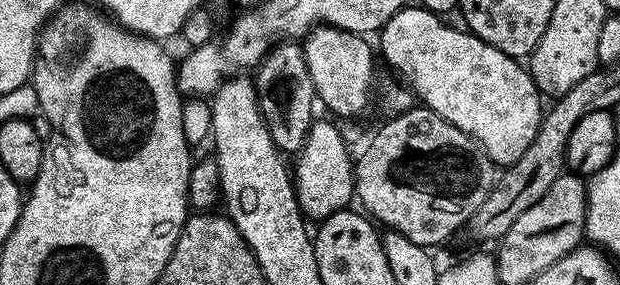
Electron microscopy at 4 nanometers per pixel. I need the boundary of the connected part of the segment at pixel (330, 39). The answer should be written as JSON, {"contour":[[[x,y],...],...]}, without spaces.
{"contour":[[[319,24],[313,27],[313,29],[311,29],[310,32],[305,35],[304,41],[301,43],[302,56],[308,66],[308,72],[312,76],[312,84],[314,85],[314,93],[316,95],[317,101],[321,103],[321,105],[323,102],[323,104],[326,105],[327,108],[330,109],[332,113],[339,114],[340,116],[339,119],[342,120],[357,119],[358,118],[357,114],[360,113],[361,110],[365,108],[366,101],[368,101],[370,98],[370,81],[372,81],[374,78],[374,58],[376,62],[376,54],[375,51],[374,54],[372,51],[370,51],[370,46],[366,42],[369,41],[367,41],[367,39],[363,37],[363,35],[353,34],[352,32],[348,32],[347,30],[337,30],[335,26],[324,26]]]}

